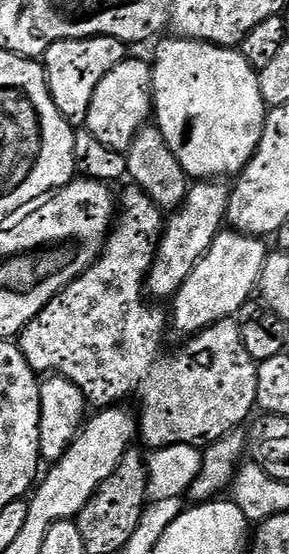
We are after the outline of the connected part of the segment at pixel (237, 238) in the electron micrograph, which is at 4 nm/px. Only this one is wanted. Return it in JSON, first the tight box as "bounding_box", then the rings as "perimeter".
{"bounding_box":[170,229,270,337],"perimeter":[[[233,229],[221,230],[210,249],[200,258],[190,277],[176,290],[170,306],[170,323],[173,328],[191,337],[198,331],[205,331],[223,319],[233,318],[242,305],[253,298],[260,282],[262,265],[270,250],[263,238],[254,234],[244,234]]]}

